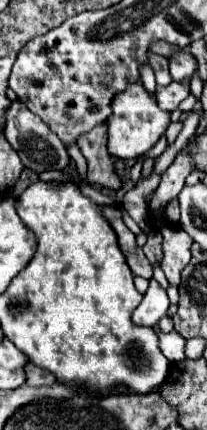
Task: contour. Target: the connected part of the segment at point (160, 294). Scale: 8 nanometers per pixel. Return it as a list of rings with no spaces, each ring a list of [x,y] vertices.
[[[152,277],[142,303],[136,307],[136,311],[132,315],[132,321],[136,325],[154,327],[168,313],[168,307],[170,307],[170,299],[166,295],[166,289],[162,289],[160,283]]]

